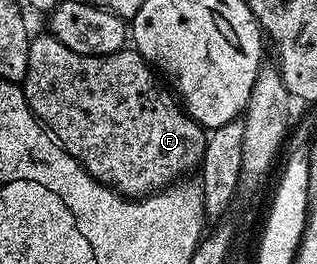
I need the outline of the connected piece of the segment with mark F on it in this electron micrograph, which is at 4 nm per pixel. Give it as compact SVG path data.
M49 33L43 35L36 34L29 45L29 65L27 72L22 81L23 96L27 99L27 104L31 106L31 111L35 114L36 119L55 136L67 152L72 155L81 164L87 172L98 181L111 187L114 191L128 197L142 197L153 195L156 191L163 190L164 187L171 186L172 183L182 180L186 171L194 172L199 163L203 160L205 145L207 144L208 132L192 115L187 114L186 110L177 102L176 96L170 90L163 91L163 87L158 83L156 72L150 63L146 63L139 52L134 49L124 49L117 53L108 55L82 55L73 53L73 49L65 49L61 41L57 41Z

